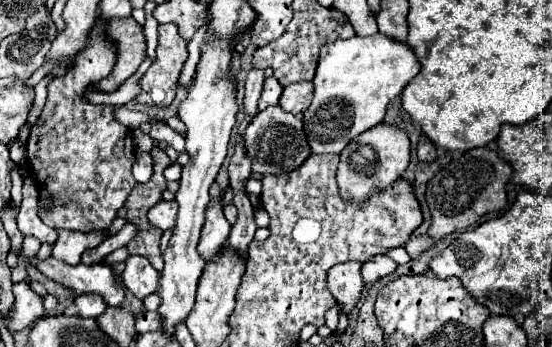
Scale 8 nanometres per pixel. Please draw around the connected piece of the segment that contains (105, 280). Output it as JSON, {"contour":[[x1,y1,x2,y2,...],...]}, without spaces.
{"contour":[[34,257,34,259,30,259,30,263,36,265,50,279,62,283,68,289,74,289,76,293,102,295,106,305,122,307,126,301,124,287,118,285,118,281,112,275,112,269,106,267,104,263,94,263,94,265,78,263,76,267,72,267,54,257,50,257,46,261,38,261]]}

